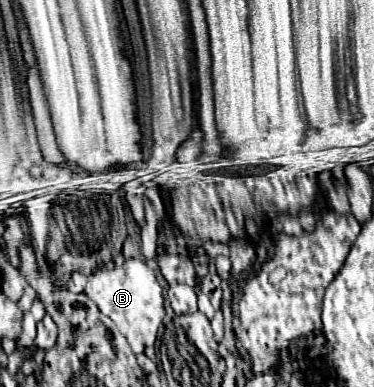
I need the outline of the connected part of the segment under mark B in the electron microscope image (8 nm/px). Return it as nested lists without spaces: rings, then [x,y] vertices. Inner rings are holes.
[[[127,259],[115,269],[101,269],[89,275],[85,295],[107,315],[117,329],[127,337],[133,353],[143,353],[147,345],[153,345],[157,331],[163,325],[165,317],[165,299],[163,289],[155,279],[155,273],[139,259]]]

